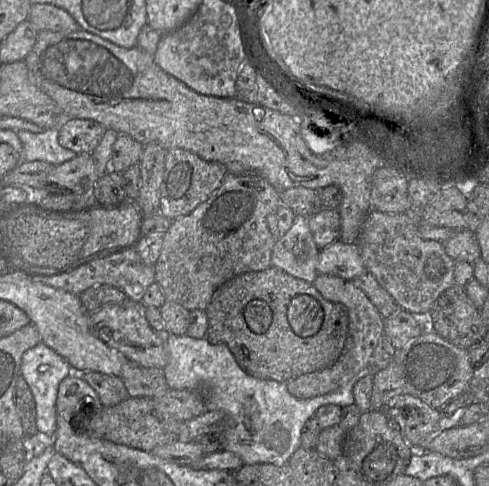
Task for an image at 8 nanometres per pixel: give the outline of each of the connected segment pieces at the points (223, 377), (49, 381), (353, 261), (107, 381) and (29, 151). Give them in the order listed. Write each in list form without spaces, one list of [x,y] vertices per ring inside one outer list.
[[[171,334],[165,345],[169,352],[169,361],[164,367],[168,387],[196,391],[207,403],[207,411],[219,410],[226,414],[222,450],[235,453],[243,465],[287,465],[293,453],[301,447],[301,431],[305,422],[314,417],[322,406],[343,408],[354,404],[355,384],[366,375],[373,374],[368,367],[334,392],[299,399],[289,393],[287,382],[259,379],[246,373],[225,344]]]
[[[42,342],[27,350],[21,360],[21,377],[25,380],[32,393],[35,410],[36,426],[40,433],[53,438],[56,431],[56,400],[59,384],[73,373],[69,363]]]
[[[336,240],[320,250],[318,274],[328,274],[353,280],[367,271],[357,243]]]
[[[98,372],[80,374],[97,393],[103,407],[113,407],[129,398],[126,386],[119,376]]]
[[[59,128],[45,129],[41,133],[25,130],[16,132],[23,146],[23,160],[26,162],[44,161],[51,165],[61,165],[77,156],[63,148],[58,142]]]

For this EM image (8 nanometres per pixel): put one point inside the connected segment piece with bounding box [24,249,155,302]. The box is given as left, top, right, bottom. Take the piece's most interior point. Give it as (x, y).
(124, 270)

